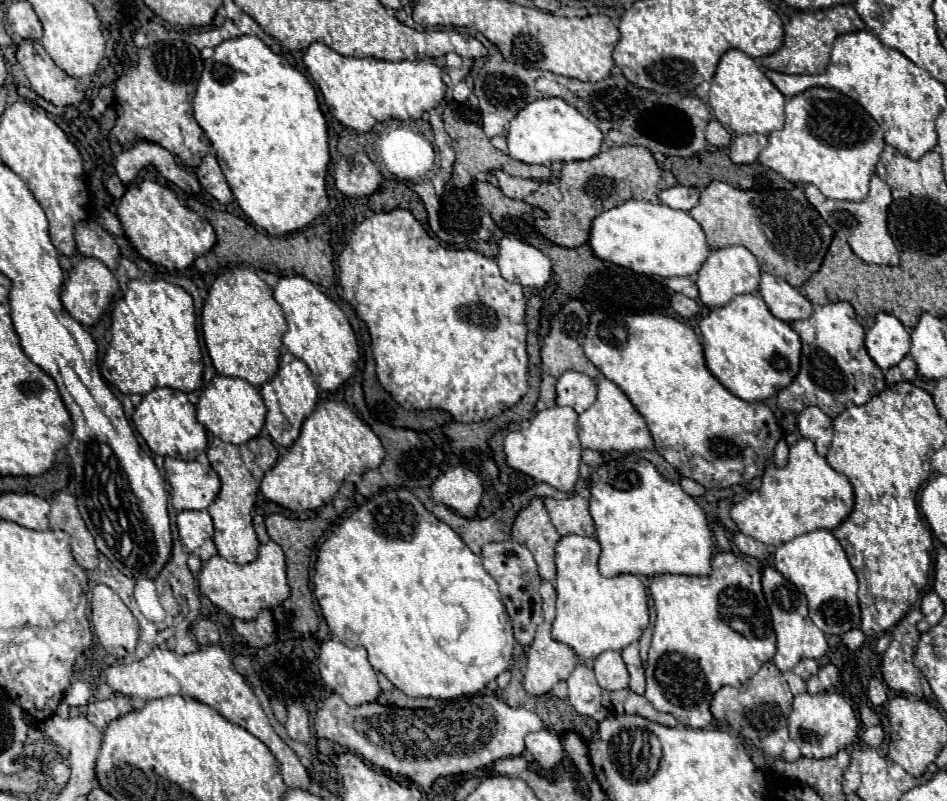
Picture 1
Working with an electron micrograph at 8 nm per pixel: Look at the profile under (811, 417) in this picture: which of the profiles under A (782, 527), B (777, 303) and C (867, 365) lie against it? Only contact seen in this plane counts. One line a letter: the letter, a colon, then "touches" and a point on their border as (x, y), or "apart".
A: touches (813, 444)
B: apart
C: touches (817, 408)

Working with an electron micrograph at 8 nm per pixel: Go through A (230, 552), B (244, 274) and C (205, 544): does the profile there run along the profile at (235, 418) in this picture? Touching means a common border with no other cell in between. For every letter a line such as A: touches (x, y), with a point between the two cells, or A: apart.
A: touches (232, 442)
B: touches (239, 378)
C: apart

